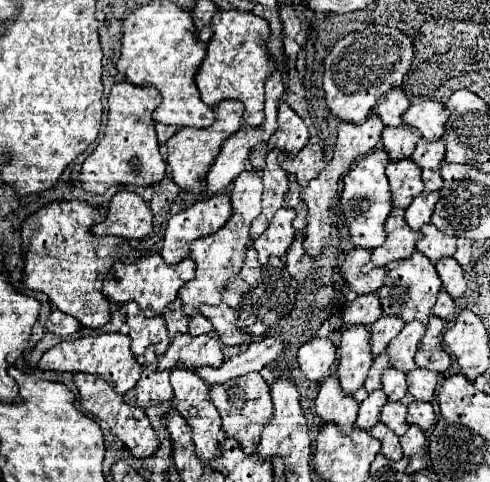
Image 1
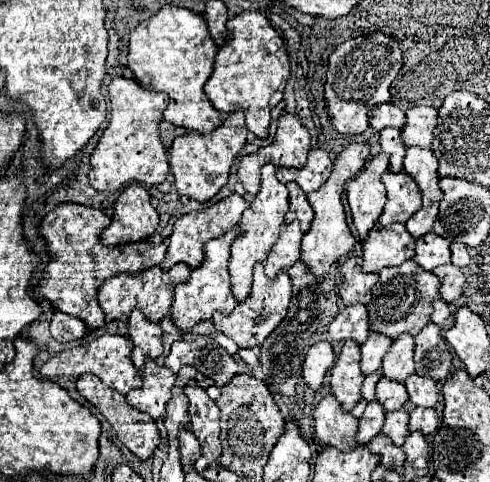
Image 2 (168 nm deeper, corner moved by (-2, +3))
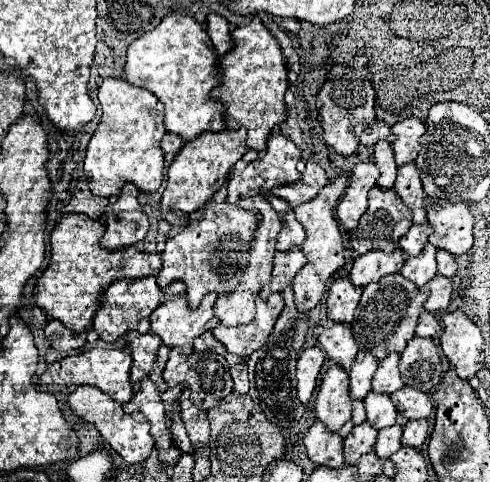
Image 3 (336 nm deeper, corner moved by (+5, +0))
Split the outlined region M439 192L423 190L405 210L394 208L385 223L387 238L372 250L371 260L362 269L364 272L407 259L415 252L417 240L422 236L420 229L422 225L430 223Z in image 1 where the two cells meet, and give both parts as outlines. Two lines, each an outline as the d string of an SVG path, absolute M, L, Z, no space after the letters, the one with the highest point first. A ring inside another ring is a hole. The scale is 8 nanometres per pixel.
M440 190L419 193L404 210L404 219L410 229L418 231L422 225L430 223L432 213L439 199Z
M394 208L386 219L387 238L379 247L372 250L371 260L364 265L364 272L388 263L407 259L416 250L417 240L422 236L420 230L410 229L404 219L404 210Z

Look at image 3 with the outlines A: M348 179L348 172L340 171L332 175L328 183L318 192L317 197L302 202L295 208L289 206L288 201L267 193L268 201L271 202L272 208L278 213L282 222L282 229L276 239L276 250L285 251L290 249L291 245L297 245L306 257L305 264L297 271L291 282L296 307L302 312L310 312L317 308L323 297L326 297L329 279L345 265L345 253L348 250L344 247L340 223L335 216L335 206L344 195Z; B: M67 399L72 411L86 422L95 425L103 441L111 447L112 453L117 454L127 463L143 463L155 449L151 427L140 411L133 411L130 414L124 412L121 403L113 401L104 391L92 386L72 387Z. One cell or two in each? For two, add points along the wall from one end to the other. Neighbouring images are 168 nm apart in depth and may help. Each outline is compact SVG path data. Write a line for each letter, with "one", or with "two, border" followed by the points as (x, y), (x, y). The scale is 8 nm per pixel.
A: two, border (294, 208), (293, 212), (305, 231), (305, 237), (301, 246)
B: one

